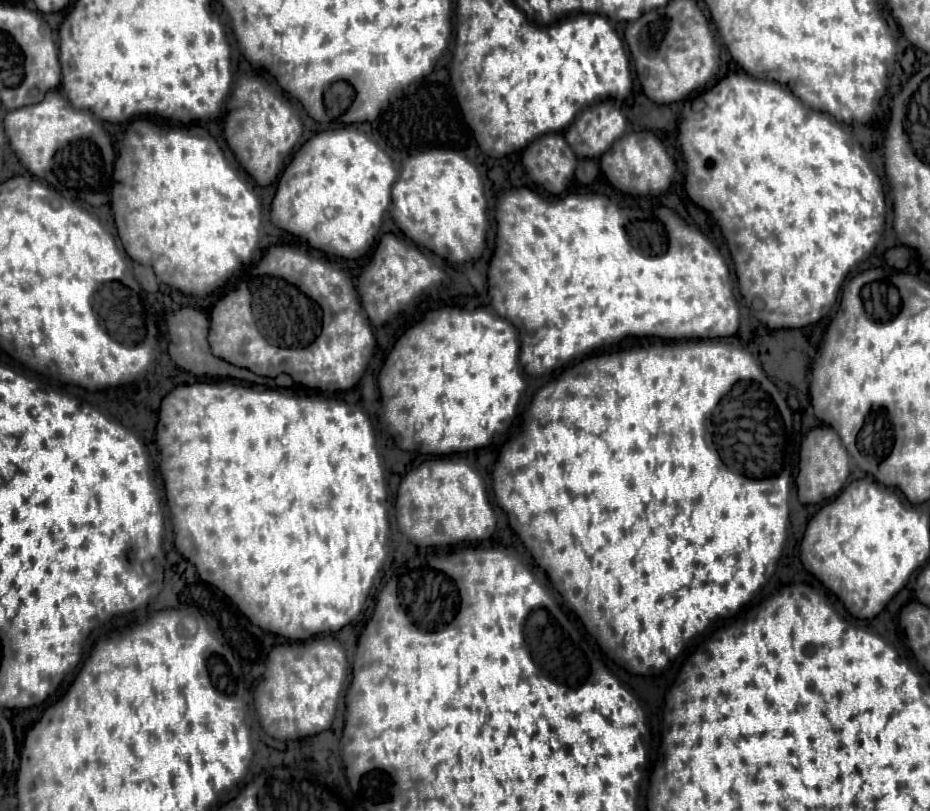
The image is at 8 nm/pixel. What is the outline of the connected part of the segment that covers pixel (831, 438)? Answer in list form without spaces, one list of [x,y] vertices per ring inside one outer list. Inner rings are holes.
[[[828,426],[812,428],[806,434],[802,442],[802,450],[800,450],[800,472],[796,476],[798,500],[802,504],[818,504],[818,502],[834,498],[842,490],[848,478],[848,472],[850,472],[850,460],[848,460],[848,452],[844,450],[840,442],[840,436]]]

